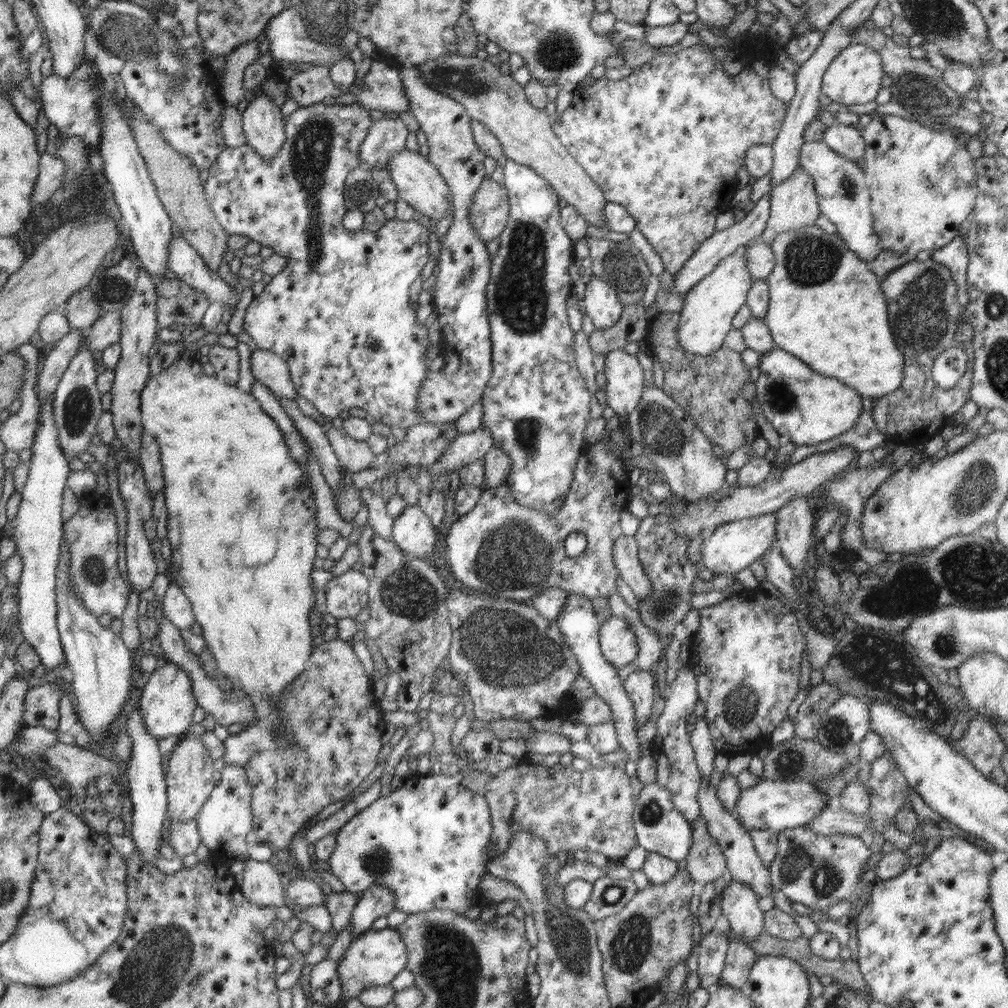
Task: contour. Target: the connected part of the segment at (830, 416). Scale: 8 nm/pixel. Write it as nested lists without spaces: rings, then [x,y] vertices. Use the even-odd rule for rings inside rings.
[[[782,349],[766,353],[759,365],[755,392],[764,416],[783,440],[797,446],[826,442],[850,430],[862,412],[862,397],[836,378],[818,374],[804,362]]]

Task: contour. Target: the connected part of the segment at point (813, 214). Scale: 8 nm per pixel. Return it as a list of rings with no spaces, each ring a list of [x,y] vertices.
[[[798,165],[784,182],[771,188],[769,235],[816,226],[821,211],[813,178]]]

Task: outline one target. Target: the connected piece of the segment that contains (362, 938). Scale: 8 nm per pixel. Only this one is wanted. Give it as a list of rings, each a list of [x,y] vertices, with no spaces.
[[[387,926],[382,930],[370,930],[354,937],[349,948],[337,962],[337,973],[341,982],[341,996],[338,1004],[350,998],[357,998],[358,994],[366,988],[384,986],[392,982],[392,979],[406,969],[408,951],[402,942],[402,937],[396,928]]]

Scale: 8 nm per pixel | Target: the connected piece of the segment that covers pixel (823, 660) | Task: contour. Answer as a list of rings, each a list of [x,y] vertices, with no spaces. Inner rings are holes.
[[[797,614],[797,618],[800,631],[807,641],[805,649],[808,650],[808,662],[810,662],[812,668],[822,670],[832,658],[836,650],[836,644],[834,644],[832,638],[824,636],[824,634],[818,634],[814,628],[811,628],[804,620],[804,616]]]

